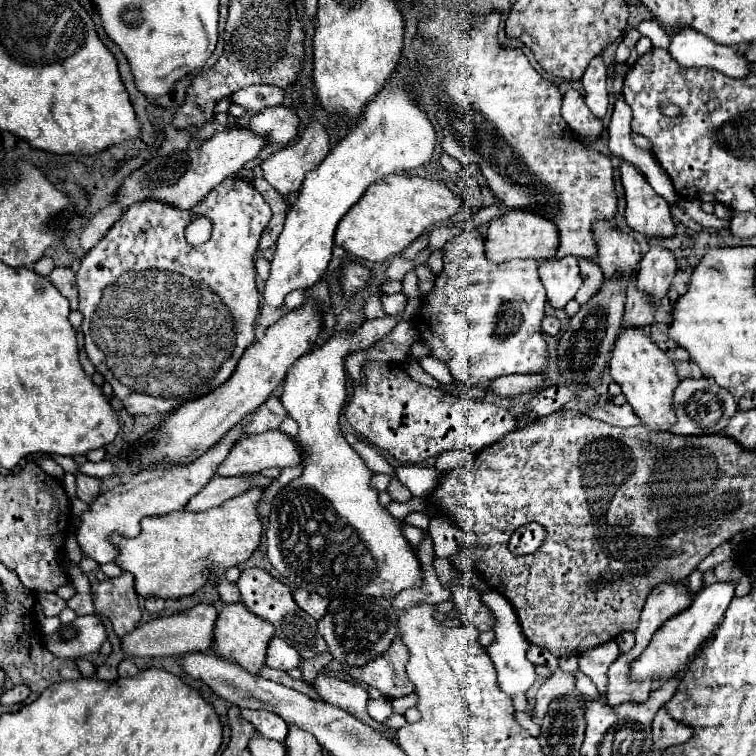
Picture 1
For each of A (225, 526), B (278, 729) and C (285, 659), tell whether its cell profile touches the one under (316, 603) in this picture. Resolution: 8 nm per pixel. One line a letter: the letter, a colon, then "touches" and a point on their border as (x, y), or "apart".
A: apart
B: apart
C: apart

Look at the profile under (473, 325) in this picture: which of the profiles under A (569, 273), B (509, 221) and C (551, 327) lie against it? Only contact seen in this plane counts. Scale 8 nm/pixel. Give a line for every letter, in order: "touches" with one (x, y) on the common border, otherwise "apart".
A: touches (542, 283)
B: touches (505, 260)
C: touches (540, 325)

